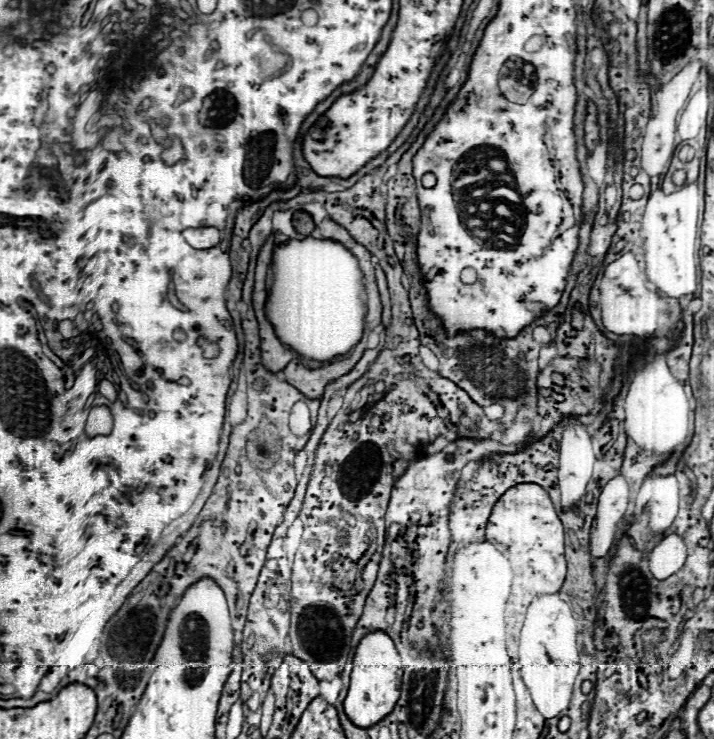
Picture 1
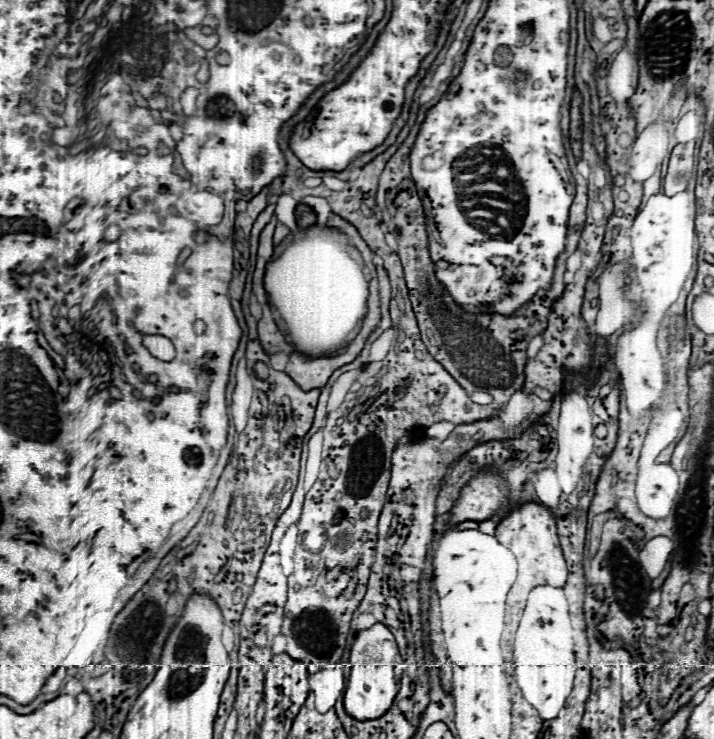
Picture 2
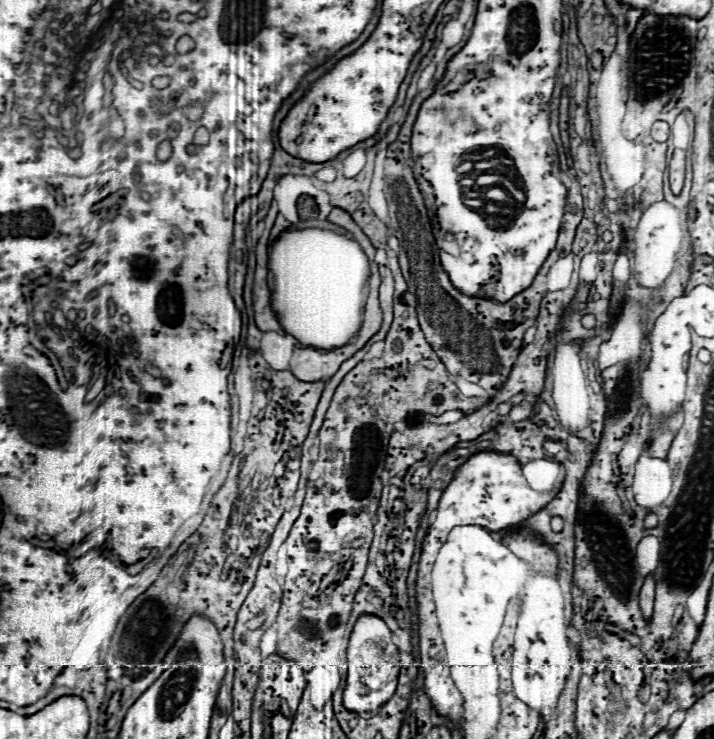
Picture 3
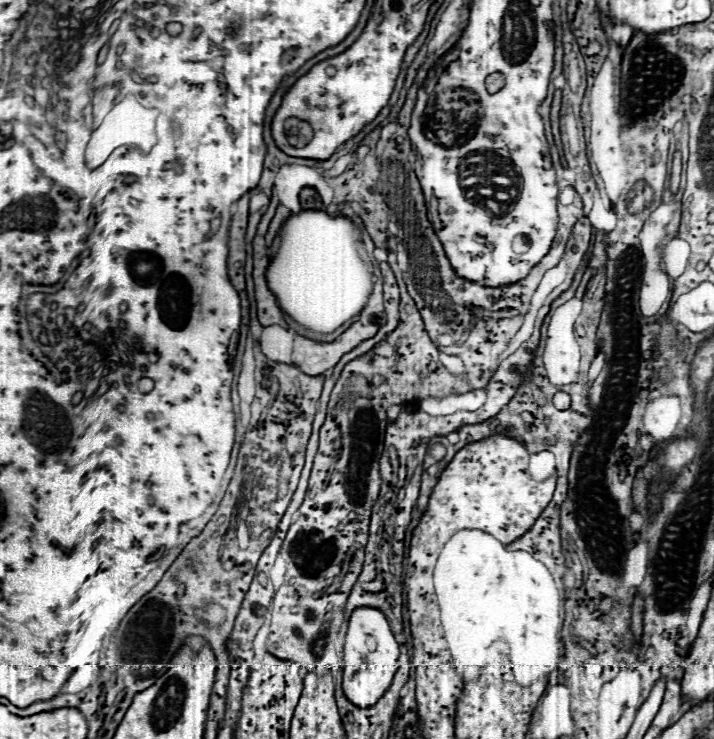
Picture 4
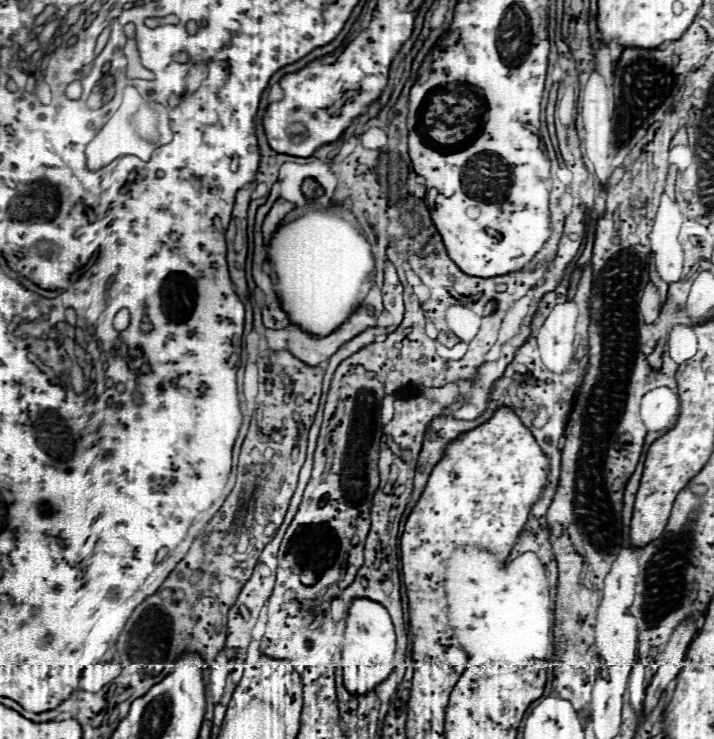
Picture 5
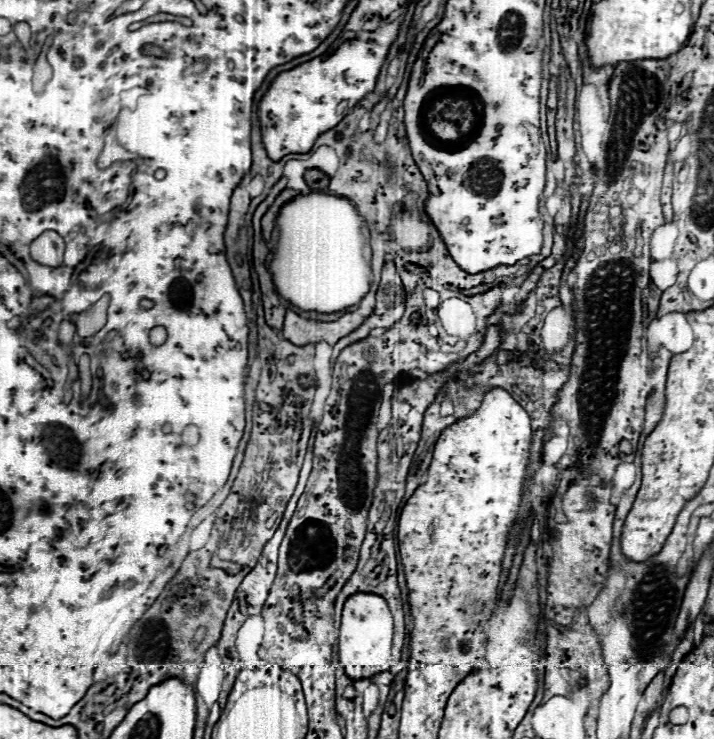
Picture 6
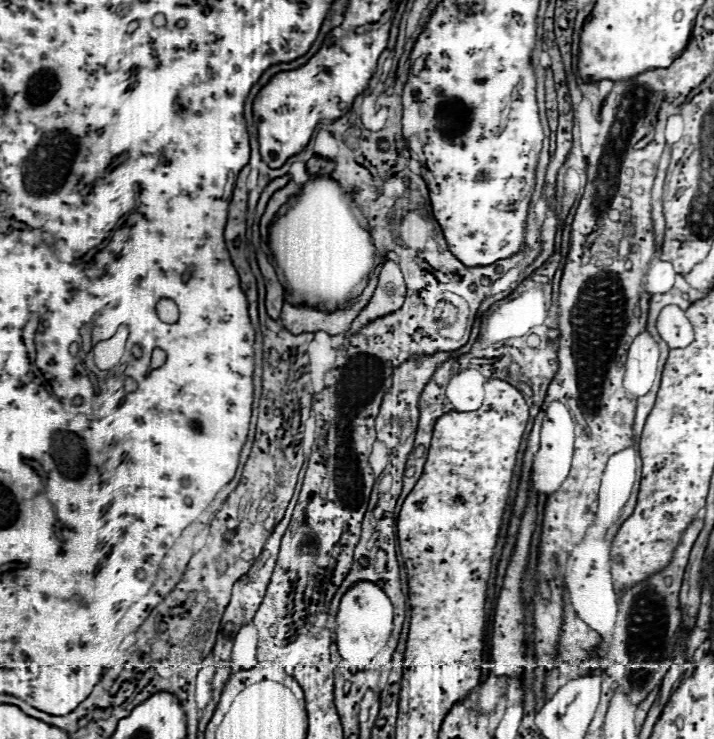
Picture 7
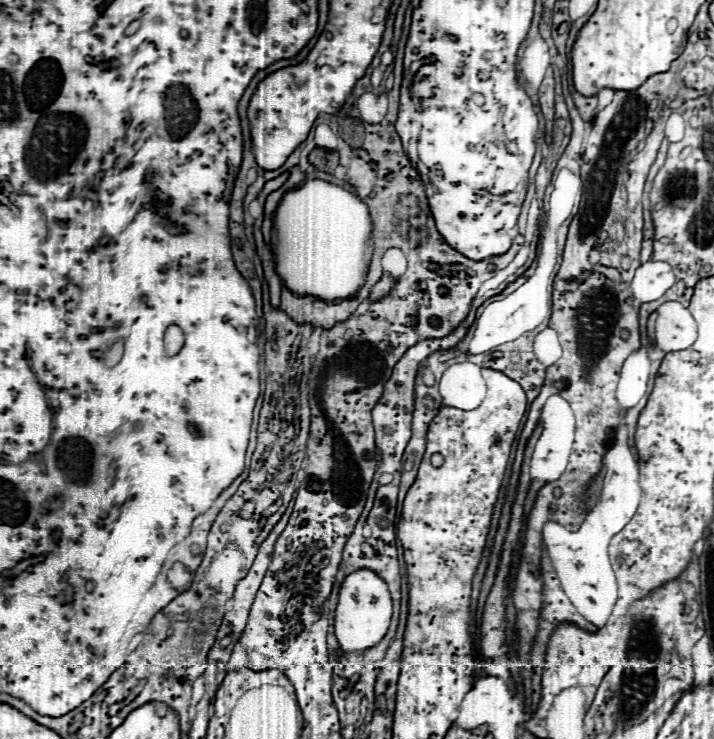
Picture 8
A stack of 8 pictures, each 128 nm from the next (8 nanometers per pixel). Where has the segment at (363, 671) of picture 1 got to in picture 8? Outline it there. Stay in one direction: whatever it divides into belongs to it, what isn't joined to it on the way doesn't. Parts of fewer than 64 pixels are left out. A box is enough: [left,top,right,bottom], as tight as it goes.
[334,570,392,654]

